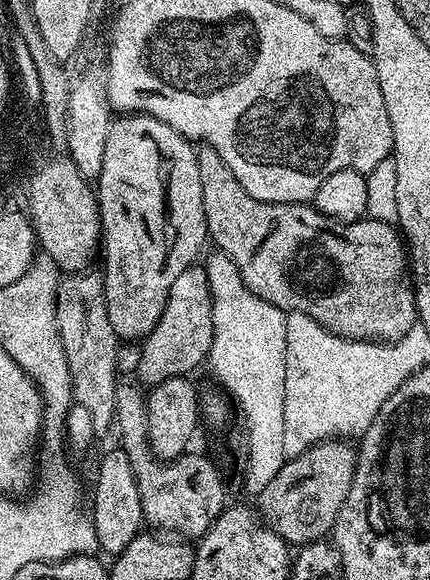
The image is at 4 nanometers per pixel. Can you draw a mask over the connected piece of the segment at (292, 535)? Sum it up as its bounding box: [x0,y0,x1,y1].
[258,440,357,548]

